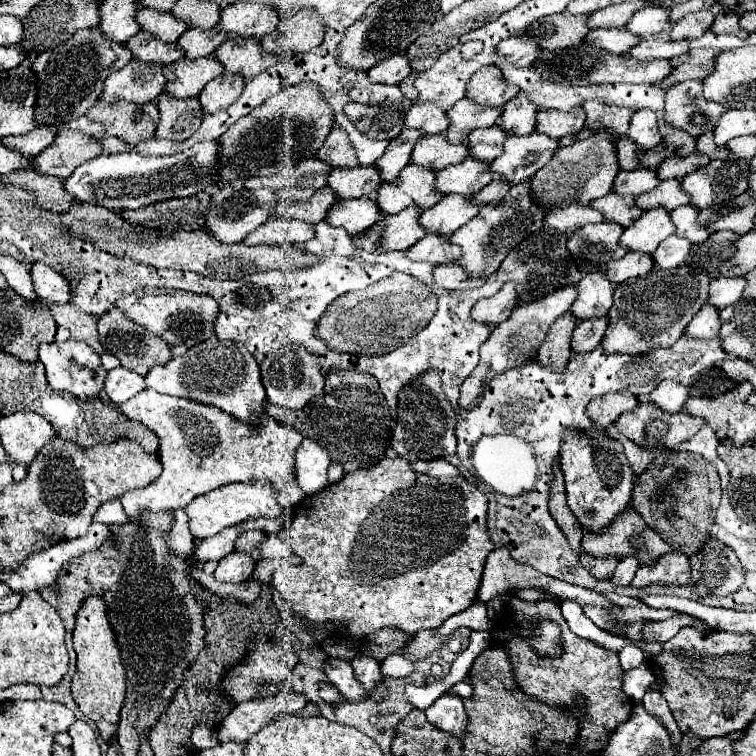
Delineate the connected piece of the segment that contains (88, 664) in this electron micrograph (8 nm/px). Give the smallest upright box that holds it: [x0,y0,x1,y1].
[71,596,125,744]

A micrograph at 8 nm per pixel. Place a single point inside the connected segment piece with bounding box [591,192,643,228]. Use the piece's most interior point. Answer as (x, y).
(615, 208)

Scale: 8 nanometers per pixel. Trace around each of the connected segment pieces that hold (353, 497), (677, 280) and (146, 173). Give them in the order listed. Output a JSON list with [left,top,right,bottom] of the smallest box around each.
[[271,456,493,646],[601,266,709,354],[63,142,217,210]]

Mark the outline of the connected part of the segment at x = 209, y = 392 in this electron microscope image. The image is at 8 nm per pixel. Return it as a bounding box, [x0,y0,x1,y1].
[105,338,267,428]

